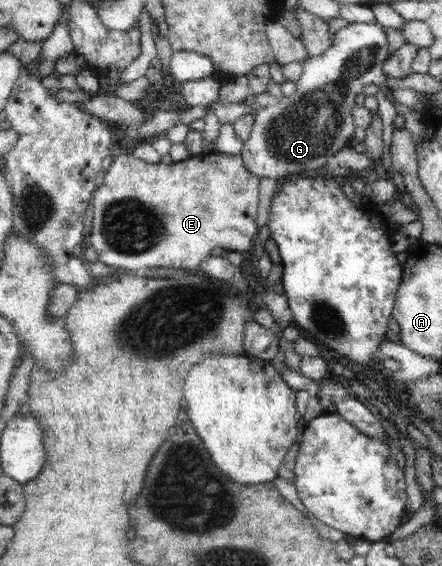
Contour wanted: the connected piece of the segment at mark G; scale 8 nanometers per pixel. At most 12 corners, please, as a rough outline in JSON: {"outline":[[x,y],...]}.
{"outline":[[348,24],[260,107],[242,151],[259,178],[312,172],[347,147],[355,94],[390,56]]}

